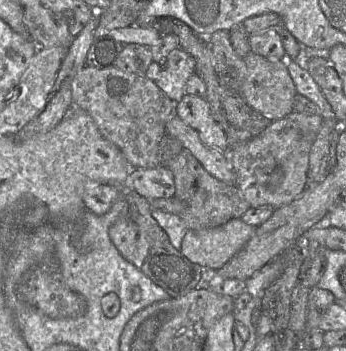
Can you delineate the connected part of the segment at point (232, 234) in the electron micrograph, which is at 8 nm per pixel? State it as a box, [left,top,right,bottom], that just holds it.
[180,218,255,272]

